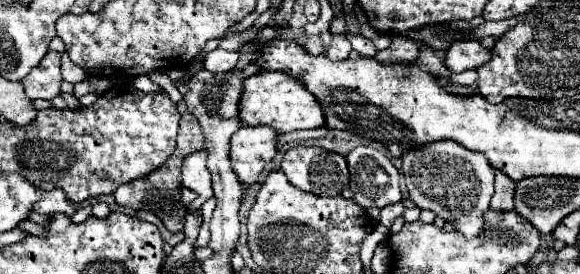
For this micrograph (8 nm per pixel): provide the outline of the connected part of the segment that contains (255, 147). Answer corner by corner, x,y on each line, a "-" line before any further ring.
243,125
231,139
231,167
239,183
253,185
263,167
277,153
277,131
271,127

